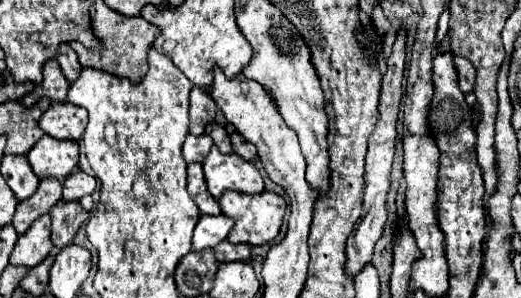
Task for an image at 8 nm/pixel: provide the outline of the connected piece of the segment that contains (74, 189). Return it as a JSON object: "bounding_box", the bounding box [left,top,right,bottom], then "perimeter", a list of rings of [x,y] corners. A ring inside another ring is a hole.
{"bounding_box":[63,171,95,201],"perimeter":[[[75,171],[63,181],[63,201],[79,201],[83,195],[93,193],[95,189],[95,177]]]}

